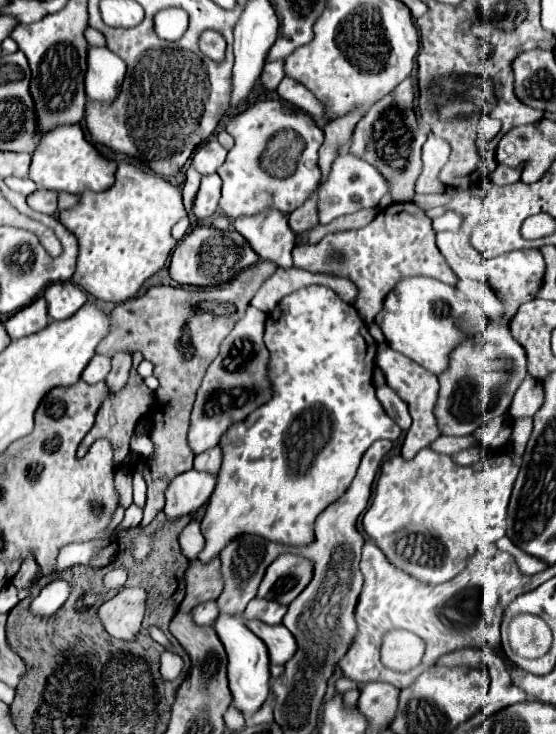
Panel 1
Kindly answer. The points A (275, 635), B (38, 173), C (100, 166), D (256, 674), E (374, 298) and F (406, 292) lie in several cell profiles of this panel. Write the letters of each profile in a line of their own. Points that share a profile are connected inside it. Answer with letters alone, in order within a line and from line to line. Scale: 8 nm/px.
A
B C
D
E
F

